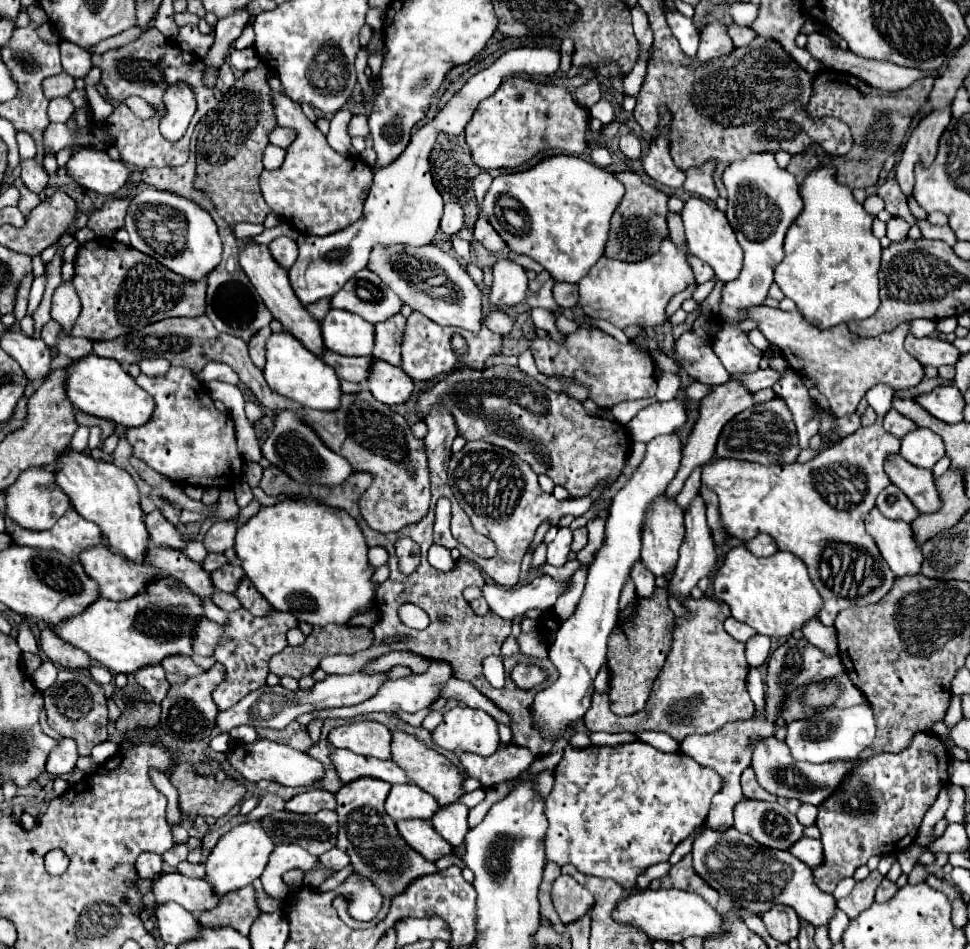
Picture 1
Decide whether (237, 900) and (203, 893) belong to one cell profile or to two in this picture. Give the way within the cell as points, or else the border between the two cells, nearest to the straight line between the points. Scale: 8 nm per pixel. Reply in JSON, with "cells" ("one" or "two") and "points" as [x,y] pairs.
{"cells":"two","points":[[197,916],[200,915],[200,913],[203,913],[204,911],[209,911],[213,908],[216,908],[219,905],[220,897]]}

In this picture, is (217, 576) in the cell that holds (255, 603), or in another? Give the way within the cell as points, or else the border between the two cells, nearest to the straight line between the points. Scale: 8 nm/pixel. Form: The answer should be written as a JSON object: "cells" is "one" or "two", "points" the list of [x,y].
{"cells":"two","points":[[235,594],[237,588],[240,587],[240,583],[244,580],[245,577]]}

